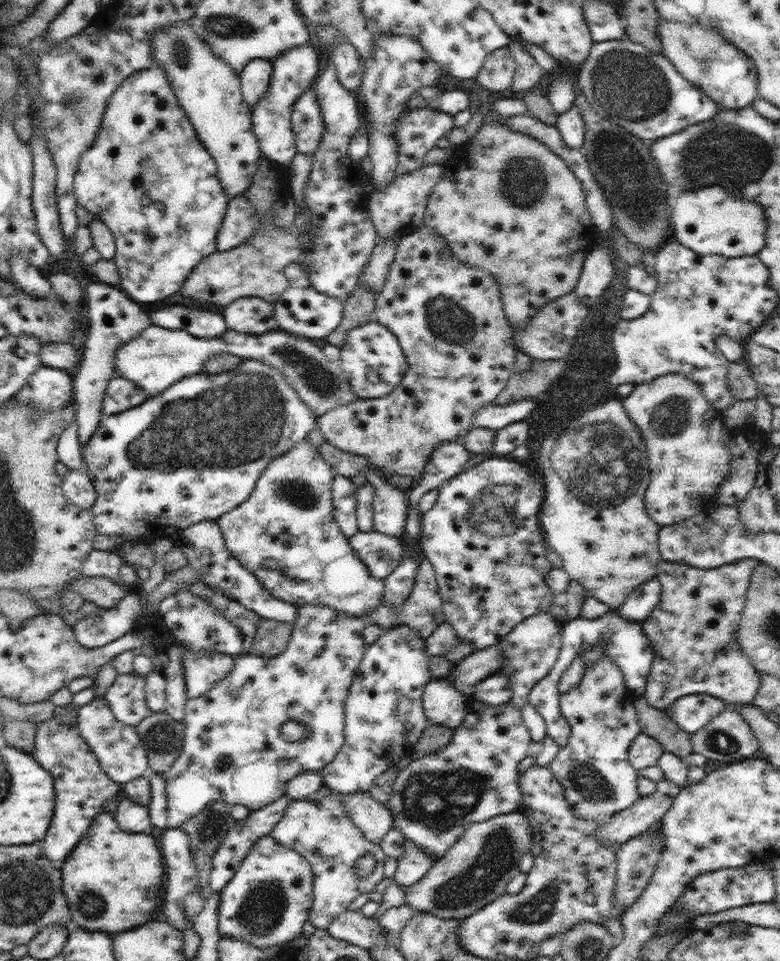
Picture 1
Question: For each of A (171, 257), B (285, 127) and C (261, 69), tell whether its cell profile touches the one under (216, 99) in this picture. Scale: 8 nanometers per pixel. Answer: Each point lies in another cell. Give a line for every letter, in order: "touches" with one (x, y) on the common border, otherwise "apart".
A: touches (194, 130)
B: touches (255, 135)
C: touches (243, 96)

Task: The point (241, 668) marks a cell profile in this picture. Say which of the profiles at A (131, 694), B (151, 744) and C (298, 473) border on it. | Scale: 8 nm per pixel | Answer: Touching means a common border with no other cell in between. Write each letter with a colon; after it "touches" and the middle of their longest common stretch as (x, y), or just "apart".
A: apart
B: touches (182, 746)
C: touches (333, 609)

